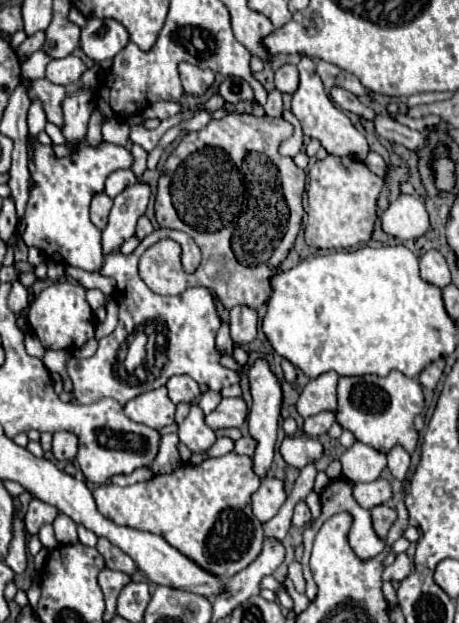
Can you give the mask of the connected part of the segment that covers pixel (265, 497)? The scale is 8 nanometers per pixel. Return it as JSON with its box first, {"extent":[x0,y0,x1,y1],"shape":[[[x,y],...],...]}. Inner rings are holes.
{"extent":[253,478,287,524],"shape":[[[265,478],[259,490],[253,494],[253,512],[265,524],[271,520],[283,506],[287,494],[283,490],[283,482],[277,478]]]}

